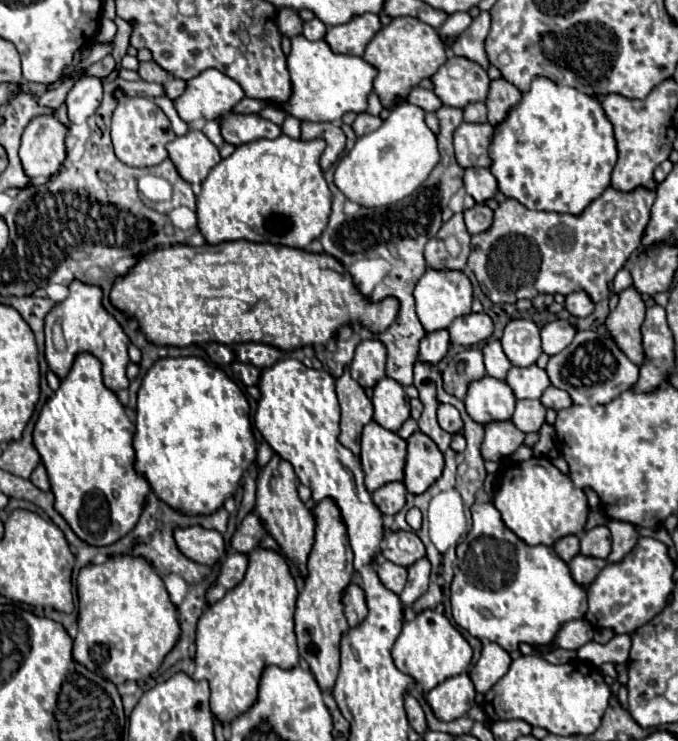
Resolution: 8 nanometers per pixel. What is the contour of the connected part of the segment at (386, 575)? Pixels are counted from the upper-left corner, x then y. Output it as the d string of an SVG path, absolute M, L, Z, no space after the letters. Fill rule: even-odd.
M383 556L379 558L379 566L377 566L377 572L379 572L379 578L381 582L393 590L395 594L399 594L405 584L407 584L407 568L405 566L399 566L399 564L393 564L389 560L385 560Z

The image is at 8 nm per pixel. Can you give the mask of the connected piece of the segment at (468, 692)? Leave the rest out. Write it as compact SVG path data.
M467 672L447 678L425 694L425 700L433 708L439 720L455 720L475 704L475 688Z

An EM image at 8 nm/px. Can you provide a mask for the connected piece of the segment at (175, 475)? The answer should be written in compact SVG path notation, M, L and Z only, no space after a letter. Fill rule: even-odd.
M165 358L157 360L145 374L137 394L137 420L135 420L135 468L141 472L155 494L171 508L185 514L209 514L223 506L243 472L255 460L257 448L249 420L249 402L241 388L217 366L207 364L203 358Z

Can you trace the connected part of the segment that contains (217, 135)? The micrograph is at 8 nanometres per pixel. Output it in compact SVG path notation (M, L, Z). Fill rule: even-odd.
M211 120L211 122L207 122L205 124L205 128L203 128L203 134L217 146L217 148L221 148L223 144L225 144L225 140L221 138L221 132L219 132L219 124L215 122L215 120Z

